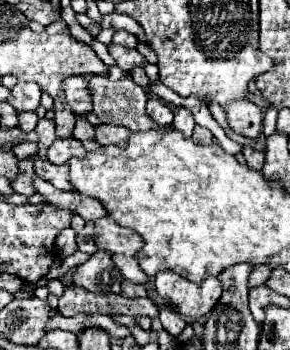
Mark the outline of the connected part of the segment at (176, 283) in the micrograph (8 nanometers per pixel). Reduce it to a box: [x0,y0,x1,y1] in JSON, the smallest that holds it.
[154,270,222,320]

